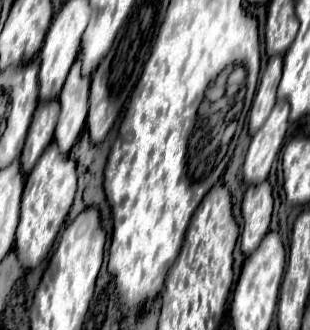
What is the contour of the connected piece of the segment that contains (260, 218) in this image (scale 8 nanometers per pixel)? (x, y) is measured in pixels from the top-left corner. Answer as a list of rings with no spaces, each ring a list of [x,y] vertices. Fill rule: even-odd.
[[[269,181],[249,187],[243,205],[243,233],[241,233],[241,251],[245,257],[249,257],[263,237],[269,233],[271,213],[273,213],[273,197],[271,197],[271,185]]]

